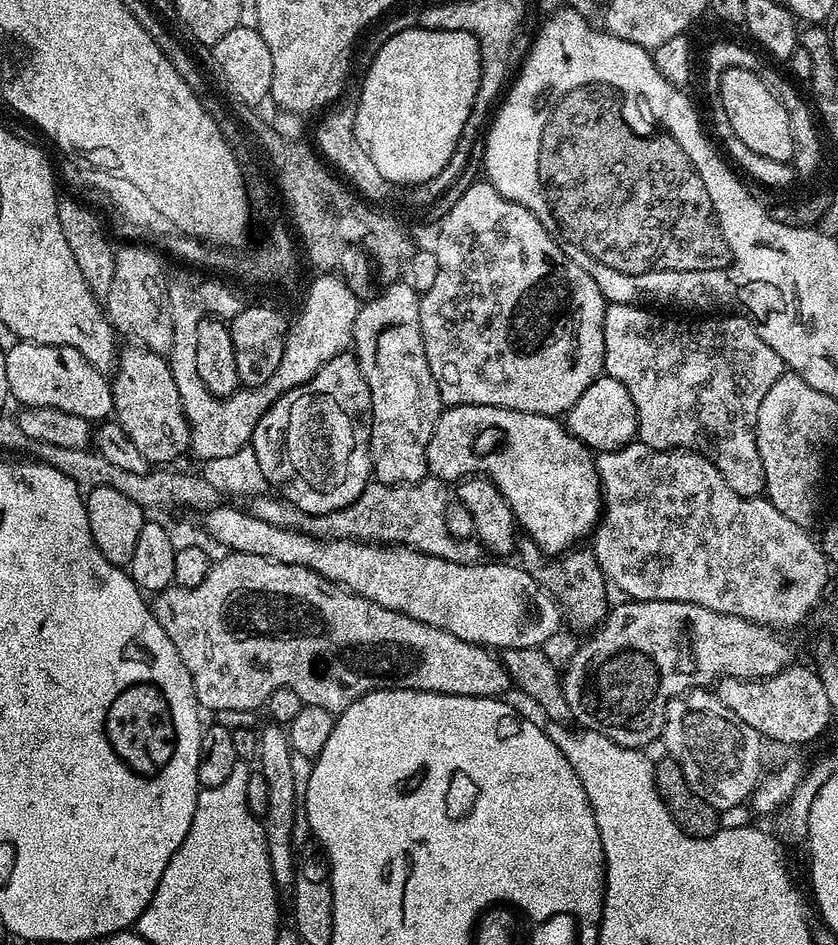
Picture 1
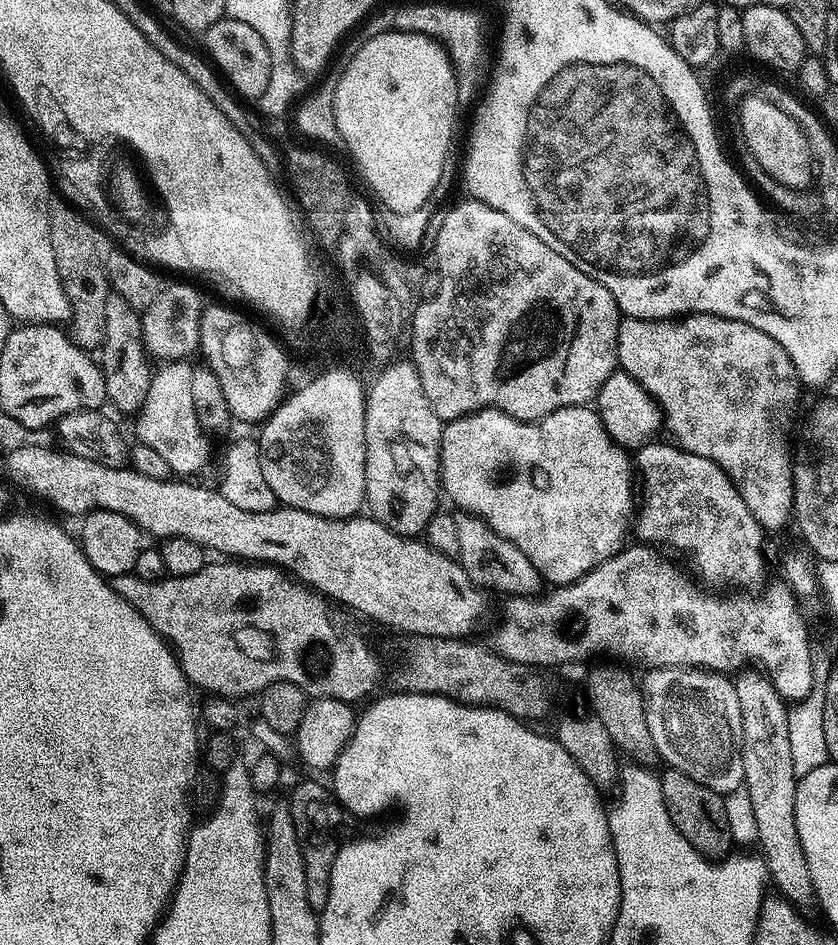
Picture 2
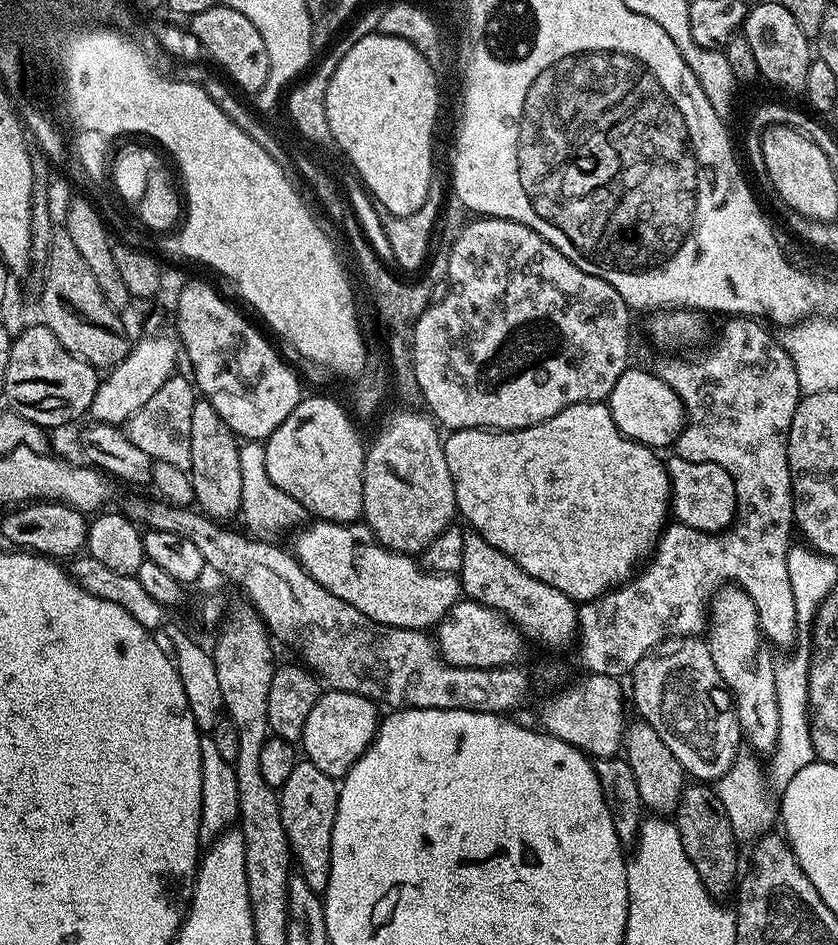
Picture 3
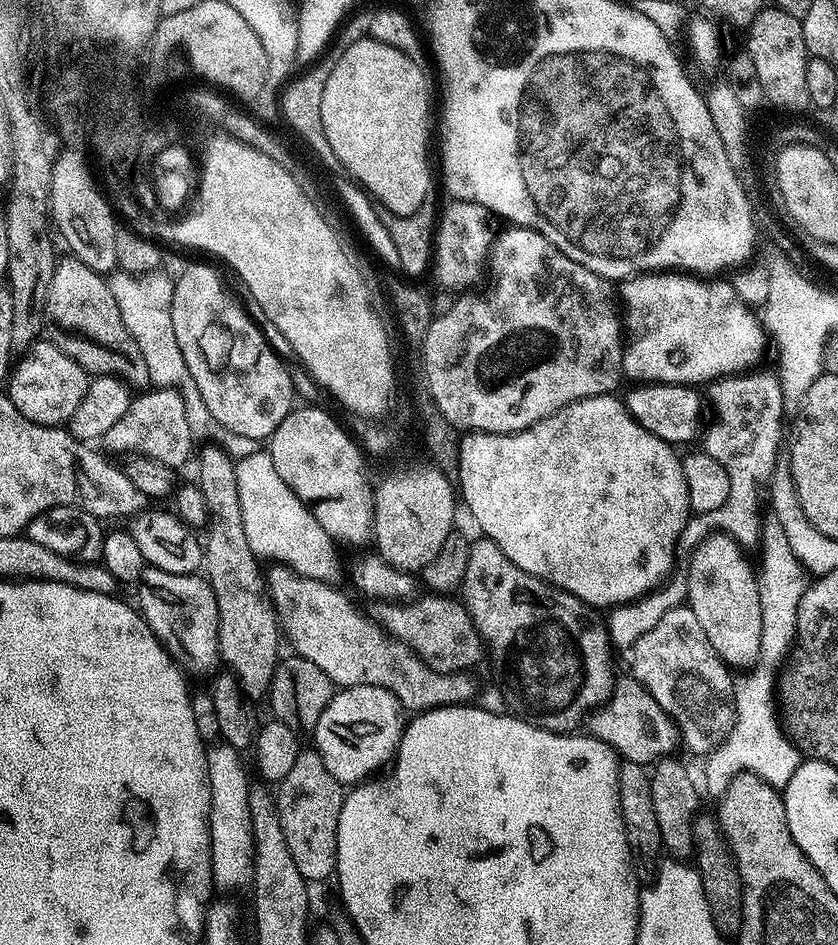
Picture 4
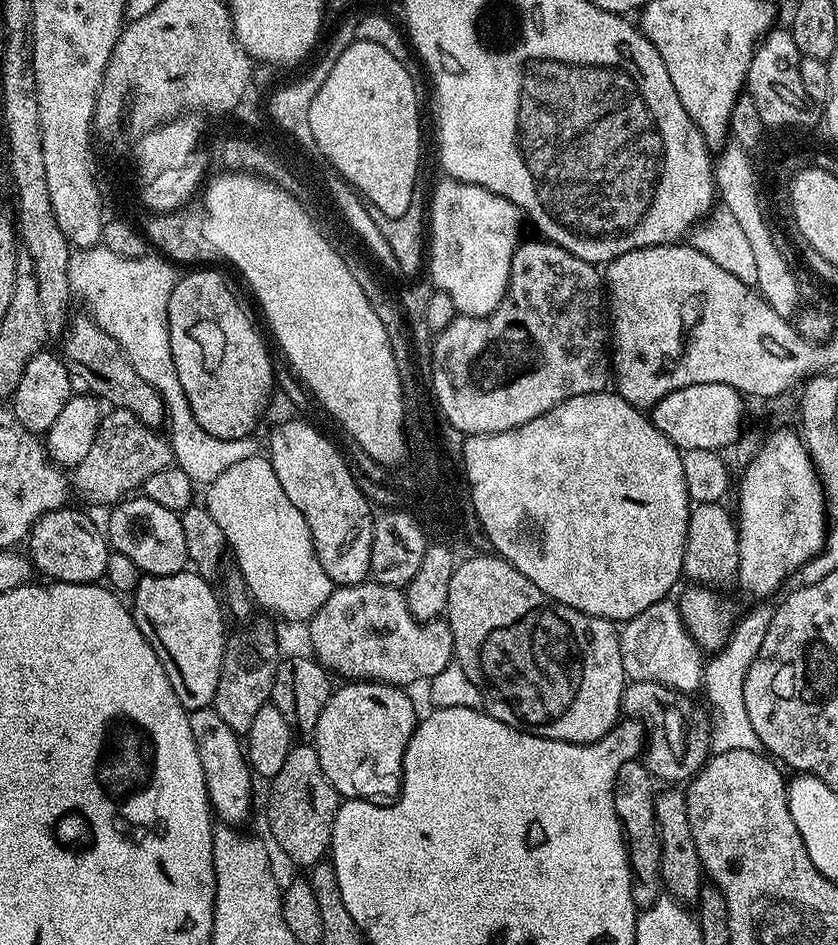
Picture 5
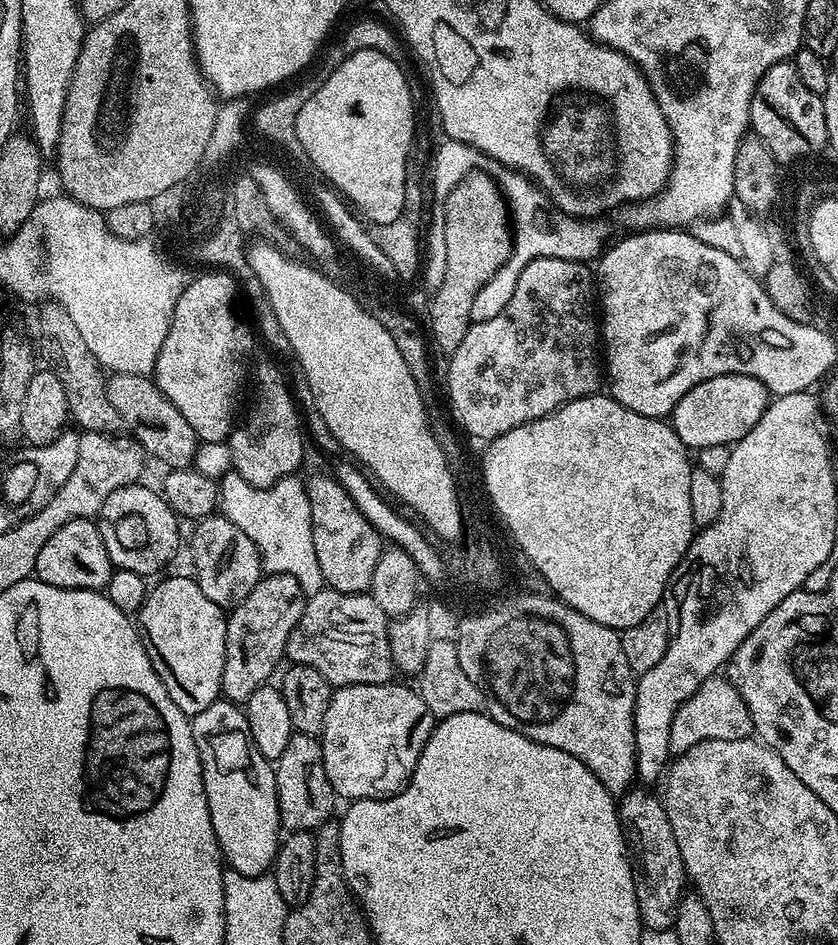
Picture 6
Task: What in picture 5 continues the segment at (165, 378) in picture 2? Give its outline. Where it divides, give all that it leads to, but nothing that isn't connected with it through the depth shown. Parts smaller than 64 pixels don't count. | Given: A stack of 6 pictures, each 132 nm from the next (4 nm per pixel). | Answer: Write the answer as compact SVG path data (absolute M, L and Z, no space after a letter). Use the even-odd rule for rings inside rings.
M112 408L105 411L100 417L100 425L96 427L94 434L94 446L90 446L90 451L86 453L86 458L77 464L74 469L74 492L84 500L89 500L92 504L115 505L117 502L125 499L129 494L143 489L146 478L150 474L155 474L157 470L169 467L173 463L172 447L163 435L159 436L159 431L146 427L138 418L134 418L132 412L122 410L121 408Z

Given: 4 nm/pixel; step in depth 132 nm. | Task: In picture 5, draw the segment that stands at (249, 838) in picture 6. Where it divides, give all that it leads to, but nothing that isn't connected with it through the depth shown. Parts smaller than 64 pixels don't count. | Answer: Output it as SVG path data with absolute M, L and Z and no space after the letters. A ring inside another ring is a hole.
M195 709L189 715L190 730L194 734L194 742L198 750L198 758L202 758L204 781L208 787L208 801L212 803L212 811L220 816L225 825L240 826L247 818L248 811L252 808L252 780L254 773L248 767L245 749L242 747L241 737L222 718L218 718L216 709Z

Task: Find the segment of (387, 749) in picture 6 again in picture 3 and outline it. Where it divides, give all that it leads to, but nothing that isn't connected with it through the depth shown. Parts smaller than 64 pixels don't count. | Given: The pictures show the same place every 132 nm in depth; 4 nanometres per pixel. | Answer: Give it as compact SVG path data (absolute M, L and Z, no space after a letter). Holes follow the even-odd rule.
M325 691L314 706L314 710L310 710L310 718L306 718L302 741L303 755L314 766L318 766L318 770L322 770L322 774L333 778L343 778L352 769L356 759L372 745L372 741L376 738L378 731L376 708L377 705L366 696L359 696L353 692Z

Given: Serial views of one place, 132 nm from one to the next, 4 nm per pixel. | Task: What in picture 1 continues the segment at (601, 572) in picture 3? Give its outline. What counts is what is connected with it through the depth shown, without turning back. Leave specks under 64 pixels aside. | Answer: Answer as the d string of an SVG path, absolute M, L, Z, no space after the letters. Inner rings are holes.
M453 404L445 407L440 413L438 422L434 426L434 434L430 438L428 447L428 470L431 475L438 477L445 482L459 482L469 476L486 476L502 490L502 498L510 502L510 510L516 515L517 525L522 529L523 535L537 544L541 551L551 554L566 553L573 546L579 545L580 539L591 537L594 529L600 522L602 515L602 497L600 495L600 479L596 469L596 456L593 449L586 447L582 441L569 432L567 427L559 419L550 416L539 416L538 414L526 414L525 412L515 412L505 408L495 408L494 406L478 406L477 404Z

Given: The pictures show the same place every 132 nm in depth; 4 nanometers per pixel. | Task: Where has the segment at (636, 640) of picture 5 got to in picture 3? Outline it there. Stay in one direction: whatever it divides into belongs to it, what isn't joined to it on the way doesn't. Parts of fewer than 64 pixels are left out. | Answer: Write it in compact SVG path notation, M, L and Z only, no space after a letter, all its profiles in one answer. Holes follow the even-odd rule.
M684 638L677 644L680 645L673 652L660 650L634 665L630 673L630 700L640 711L639 719L658 732L689 777L700 782L716 782L741 755L740 719L707 643L700 638Z

